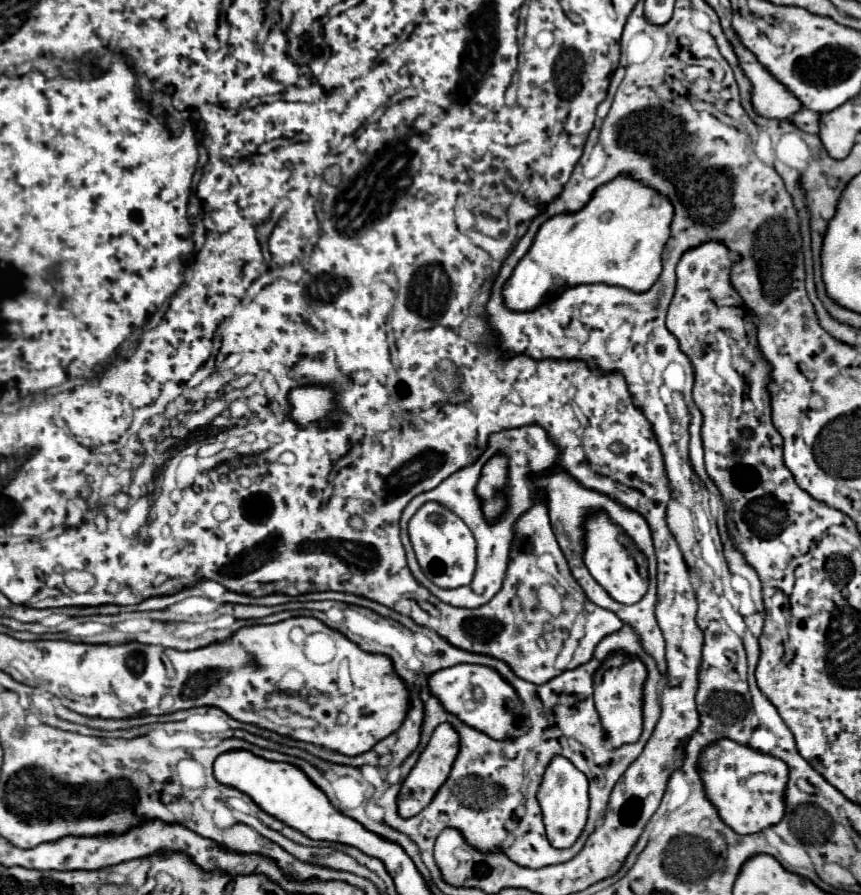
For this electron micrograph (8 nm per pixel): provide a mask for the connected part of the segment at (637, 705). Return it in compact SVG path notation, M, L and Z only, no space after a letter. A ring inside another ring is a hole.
M613 652L607 656L603 666L597 668L593 676L595 688L595 708L601 716L601 722L611 738L613 746L637 742L643 730L643 686L647 680L647 668L639 658L633 658L623 652Z

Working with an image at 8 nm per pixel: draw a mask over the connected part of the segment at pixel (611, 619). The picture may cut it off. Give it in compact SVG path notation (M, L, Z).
M587 598L581 600L583 604L583 614L585 614L585 636L581 638L579 646L575 648L575 654L573 654L573 660L571 664L567 666L567 670L573 670L581 664L585 664L591 656L593 656L593 650L595 646L599 644L601 638L605 638L607 634L613 634L621 628L621 620L609 612L609 610L603 610L599 606L595 606L593 602L589 602Z

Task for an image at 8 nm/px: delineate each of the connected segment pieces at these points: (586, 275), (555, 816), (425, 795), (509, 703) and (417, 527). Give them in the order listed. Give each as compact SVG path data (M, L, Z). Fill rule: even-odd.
M619 174L611 182L599 186L599 190L595 190L591 202L587 202L583 210L577 210L575 214L557 214L539 228L533 246L529 248L527 256L517 264L513 276L503 288L505 304L511 310L525 312L533 310L545 300L555 298L567 286L593 282L623 286L633 292L649 290L661 274L661 252L667 238L671 236L671 218L673 206L671 202L667 202L667 196L659 194L657 190L651 190L651 186L647 186L645 182L635 182L633 178L627 178L627 174Z
M555 756L545 770L543 784L539 788L537 800L543 810L543 822L547 828L547 840L553 844L553 848L571 848L579 834L585 828L587 822L587 810L589 810L589 780L587 776L577 770L567 758Z
M443 722L443 726L437 726L427 748L421 752L415 768L409 772L409 776L402 783L397 804L399 804L399 814L403 818L419 814L423 808L427 808L431 804L431 798L435 798L435 794L447 780L447 774L451 772L451 766L453 766L457 754L459 754L459 734L455 734L455 728L451 724Z
M457 664L439 670L429 678L429 688L441 700L445 710L461 718L471 728L477 728L495 740L511 738L509 731L517 728L517 720L523 715L523 704L515 694L513 686L509 686L497 670L487 666Z
M425 502L409 520L409 536L419 566L431 582L441 588L455 588L471 582L476 569L476 541L467 524L449 508L437 502ZM455 546L459 546L459 552L455 552Z

